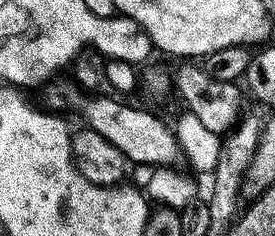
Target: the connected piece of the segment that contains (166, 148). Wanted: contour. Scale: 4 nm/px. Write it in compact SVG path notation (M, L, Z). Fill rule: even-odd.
M91 95L86 98L88 101L83 105L86 128L109 139L109 143L113 143L113 147L117 147L117 151L121 151L121 155L125 155L132 166L151 165L152 170L178 166L181 152L176 130L170 124L167 126L161 118L141 109L134 109L131 105L122 105L124 102L114 96L103 96Z

